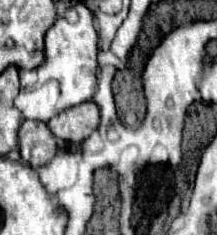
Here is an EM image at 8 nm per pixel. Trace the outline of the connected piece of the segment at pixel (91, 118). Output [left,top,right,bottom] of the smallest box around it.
[47,102,99,144]

